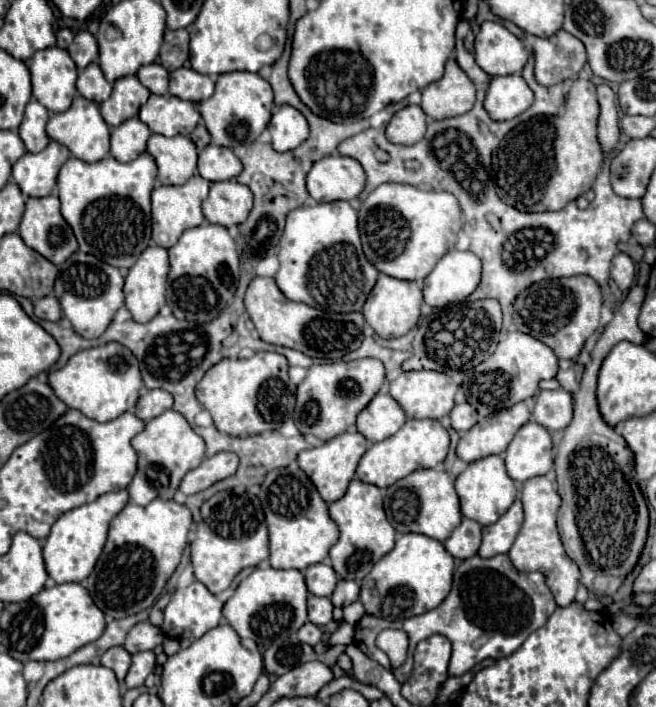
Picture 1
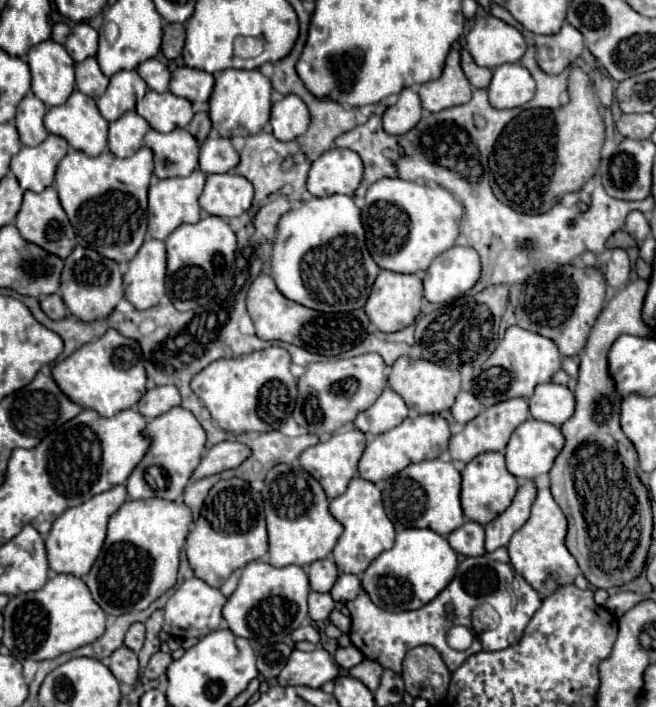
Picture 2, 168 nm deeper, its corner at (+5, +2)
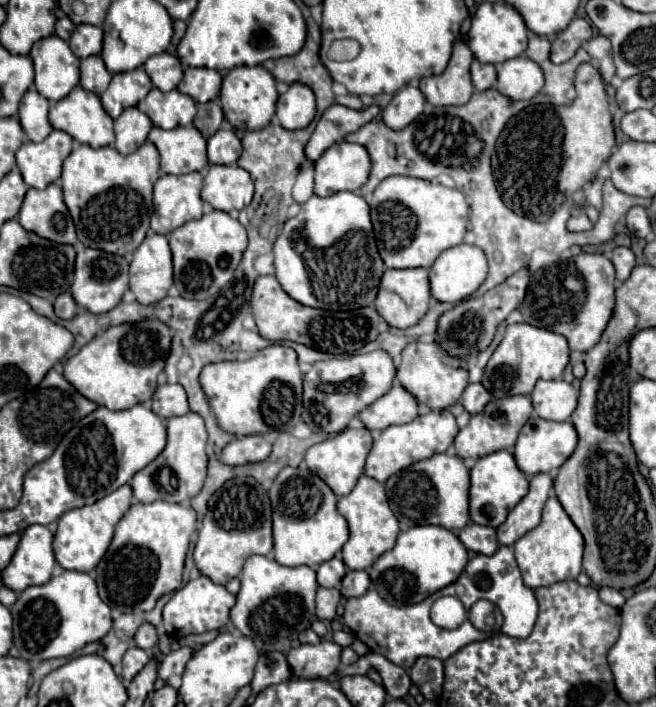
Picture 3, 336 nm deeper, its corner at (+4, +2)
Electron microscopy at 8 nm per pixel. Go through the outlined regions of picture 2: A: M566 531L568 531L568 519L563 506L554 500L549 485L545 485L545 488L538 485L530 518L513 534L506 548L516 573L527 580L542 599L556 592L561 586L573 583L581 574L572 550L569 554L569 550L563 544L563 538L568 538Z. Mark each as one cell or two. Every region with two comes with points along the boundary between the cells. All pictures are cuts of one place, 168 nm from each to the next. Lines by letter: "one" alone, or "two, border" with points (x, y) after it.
A: one

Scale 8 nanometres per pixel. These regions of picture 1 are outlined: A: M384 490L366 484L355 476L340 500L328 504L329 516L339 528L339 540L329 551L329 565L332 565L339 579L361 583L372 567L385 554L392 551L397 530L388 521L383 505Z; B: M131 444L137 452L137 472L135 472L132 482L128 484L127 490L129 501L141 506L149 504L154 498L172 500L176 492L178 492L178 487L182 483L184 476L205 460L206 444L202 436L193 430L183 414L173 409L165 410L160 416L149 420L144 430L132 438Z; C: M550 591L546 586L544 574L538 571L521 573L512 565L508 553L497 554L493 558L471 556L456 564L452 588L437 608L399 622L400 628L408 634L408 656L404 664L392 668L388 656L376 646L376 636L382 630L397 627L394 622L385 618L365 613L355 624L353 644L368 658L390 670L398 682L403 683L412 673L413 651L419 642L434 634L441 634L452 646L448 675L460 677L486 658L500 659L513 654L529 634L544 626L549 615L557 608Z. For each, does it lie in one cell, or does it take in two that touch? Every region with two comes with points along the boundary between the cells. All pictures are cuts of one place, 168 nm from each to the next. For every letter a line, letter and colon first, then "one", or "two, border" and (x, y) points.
A: one
B: one
C: one

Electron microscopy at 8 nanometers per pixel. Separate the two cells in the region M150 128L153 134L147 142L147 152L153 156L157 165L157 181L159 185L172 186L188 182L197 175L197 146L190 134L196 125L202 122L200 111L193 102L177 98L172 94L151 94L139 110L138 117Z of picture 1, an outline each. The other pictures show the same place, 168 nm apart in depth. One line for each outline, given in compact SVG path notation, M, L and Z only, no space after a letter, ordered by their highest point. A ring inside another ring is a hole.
M151 94L139 110L138 117L152 133L162 136L190 136L202 122L200 111L193 102L172 94Z
M153 133L147 142L147 152L153 156L157 165L157 181L159 185L172 186L188 182L190 177L197 175L197 146L189 136L162 136Z

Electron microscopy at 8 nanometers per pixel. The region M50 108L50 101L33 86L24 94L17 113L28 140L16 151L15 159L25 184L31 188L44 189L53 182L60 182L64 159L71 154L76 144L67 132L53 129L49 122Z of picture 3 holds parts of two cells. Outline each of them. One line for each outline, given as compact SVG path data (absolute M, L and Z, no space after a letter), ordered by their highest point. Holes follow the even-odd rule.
M33 86L24 94L17 113L20 125L31 142L45 140L53 130L49 122L51 103Z
M55 129L45 140L25 141L15 154L25 184L44 189L53 182L60 182L64 159L71 154L75 144L67 132Z

